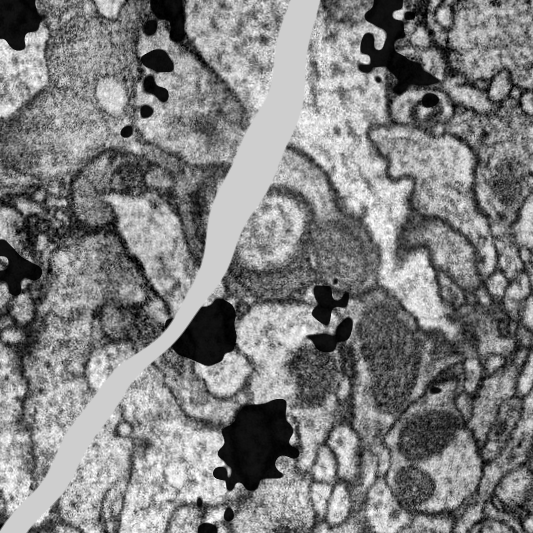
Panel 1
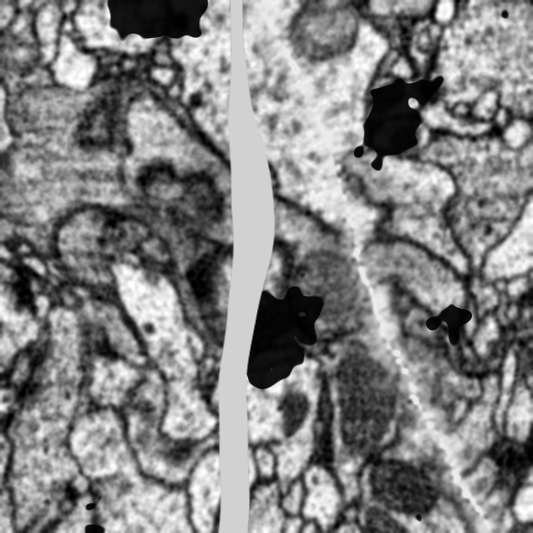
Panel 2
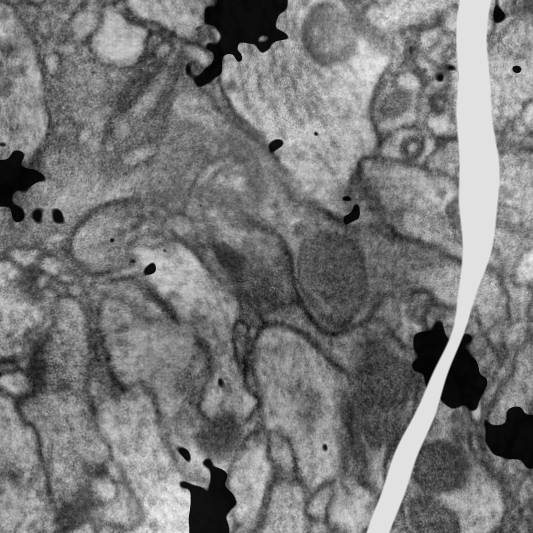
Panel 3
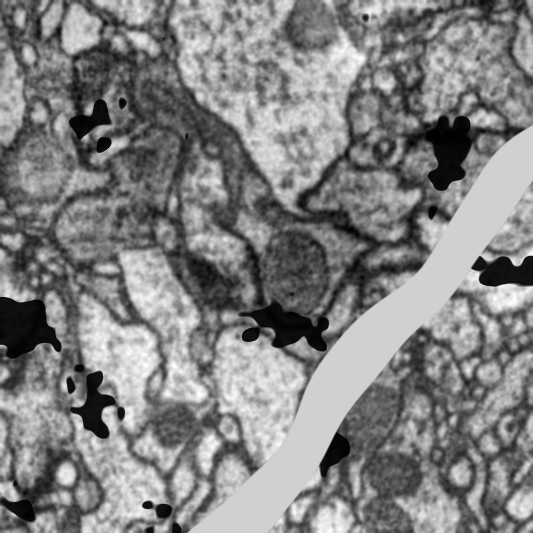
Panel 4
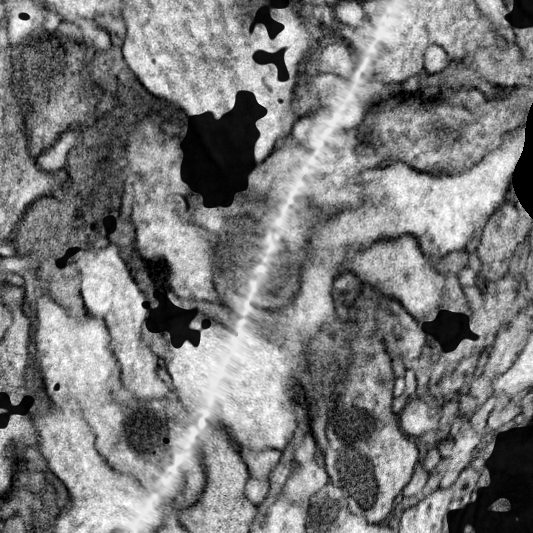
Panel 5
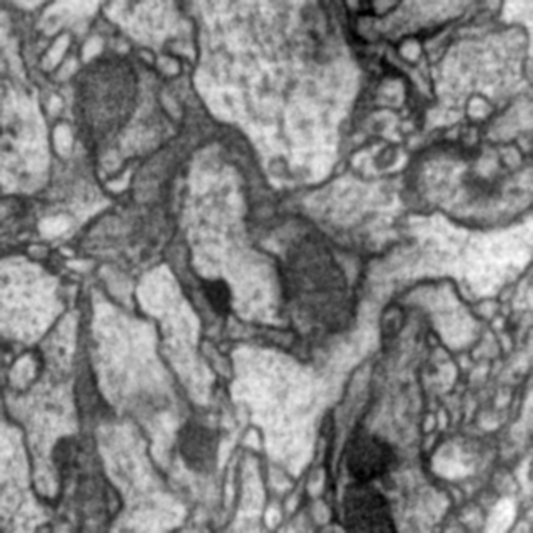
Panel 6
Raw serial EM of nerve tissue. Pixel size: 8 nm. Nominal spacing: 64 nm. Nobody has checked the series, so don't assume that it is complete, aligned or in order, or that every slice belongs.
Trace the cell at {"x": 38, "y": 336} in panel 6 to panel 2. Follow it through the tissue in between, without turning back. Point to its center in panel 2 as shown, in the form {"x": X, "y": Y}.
{"x": 13, "y": 309}

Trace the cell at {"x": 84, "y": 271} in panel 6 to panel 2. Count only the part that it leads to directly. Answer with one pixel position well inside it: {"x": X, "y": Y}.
{"x": 37, "y": 266}

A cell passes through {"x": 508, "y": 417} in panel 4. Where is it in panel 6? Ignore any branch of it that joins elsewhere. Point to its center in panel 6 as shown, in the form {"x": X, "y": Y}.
{"x": 503, "y": 396}

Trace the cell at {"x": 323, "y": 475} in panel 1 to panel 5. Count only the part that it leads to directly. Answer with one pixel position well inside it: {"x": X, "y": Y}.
{"x": 260, "y": 463}

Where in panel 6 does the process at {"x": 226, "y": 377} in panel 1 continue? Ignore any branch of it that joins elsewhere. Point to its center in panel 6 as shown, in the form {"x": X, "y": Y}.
{"x": 159, "y": 296}

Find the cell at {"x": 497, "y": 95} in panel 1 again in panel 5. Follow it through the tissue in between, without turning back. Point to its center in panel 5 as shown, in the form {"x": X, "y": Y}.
{"x": 436, "y": 60}

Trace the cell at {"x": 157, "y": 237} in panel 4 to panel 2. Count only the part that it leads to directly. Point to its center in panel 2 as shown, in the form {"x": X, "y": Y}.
{"x": 157, "y": 250}

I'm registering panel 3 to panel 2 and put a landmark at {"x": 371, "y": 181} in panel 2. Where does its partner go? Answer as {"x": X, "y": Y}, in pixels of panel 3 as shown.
{"x": 384, "y": 187}

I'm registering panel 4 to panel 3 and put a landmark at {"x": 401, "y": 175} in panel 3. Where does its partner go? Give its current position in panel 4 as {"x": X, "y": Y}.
{"x": 372, "y": 177}

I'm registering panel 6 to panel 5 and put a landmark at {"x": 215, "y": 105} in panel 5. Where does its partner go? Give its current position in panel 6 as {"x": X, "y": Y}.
{"x": 275, "y": 136}

